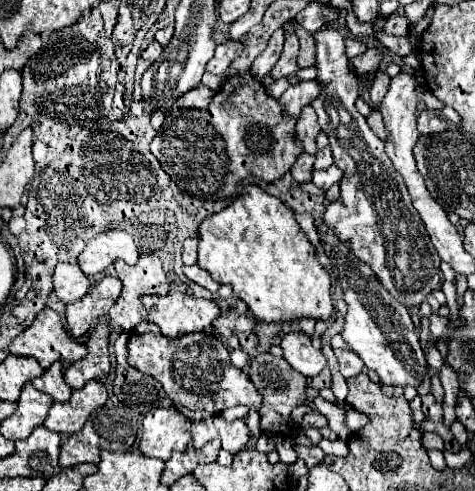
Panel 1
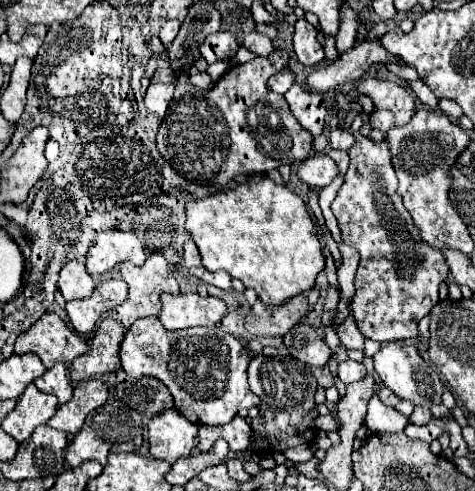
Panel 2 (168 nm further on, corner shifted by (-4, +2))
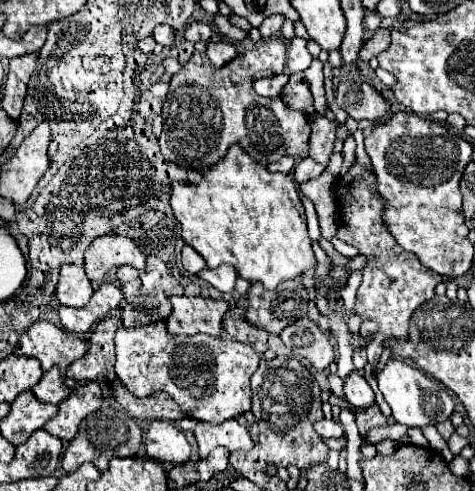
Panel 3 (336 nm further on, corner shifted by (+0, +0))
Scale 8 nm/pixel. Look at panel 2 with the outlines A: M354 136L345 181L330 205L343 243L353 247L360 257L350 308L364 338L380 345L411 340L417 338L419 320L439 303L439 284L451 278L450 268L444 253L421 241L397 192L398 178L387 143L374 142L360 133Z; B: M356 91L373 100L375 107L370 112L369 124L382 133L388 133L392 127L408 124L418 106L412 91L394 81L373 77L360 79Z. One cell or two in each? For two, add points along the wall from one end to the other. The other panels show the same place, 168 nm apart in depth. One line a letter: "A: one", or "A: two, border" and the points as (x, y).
A: one
B: one

